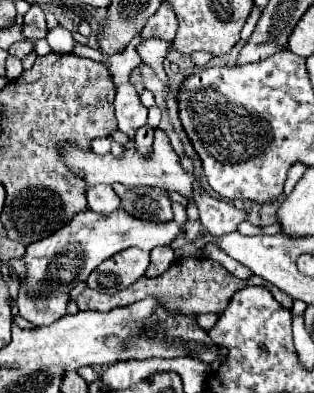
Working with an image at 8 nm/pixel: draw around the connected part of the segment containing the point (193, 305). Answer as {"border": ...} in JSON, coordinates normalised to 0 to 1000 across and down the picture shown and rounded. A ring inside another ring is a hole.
{"border":[[[643,654],[643,659],[567,659],[548,669],[548,679],[535,690],[522,690],[510,705],[490,705],[490,710],[471,710],[471,705],[452,705],[439,710],[439,720],[420,720],[414,730],[401,730],[401,740],[382,740],[376,751],[338,751],[338,746],[312,746],[312,740],[293,740],[293,735],[268,735],[248,751],[242,771],[248,771],[252,789],[258,791],[350,791],[363,781],[401,781],[427,766],[446,766],[459,756],[490,756],[503,761],[510,771],[522,771],[535,786],[573,786],[586,796],[707,796],[720,786],[720,776],[732,771],[739,751],[771,735],[771,730],[790,730],[790,725],[834,725],[847,735],[879,735],[879,766],[892,776],[904,776],[911,786],[930,781],[930,761],[924,751],[911,751],[904,740],[892,740],[885,730],[873,730],[866,720],[841,715],[834,705],[796,705],[783,715],[745,705],[739,695],[726,695],[701,669],[662,659],[662,654]]]}

